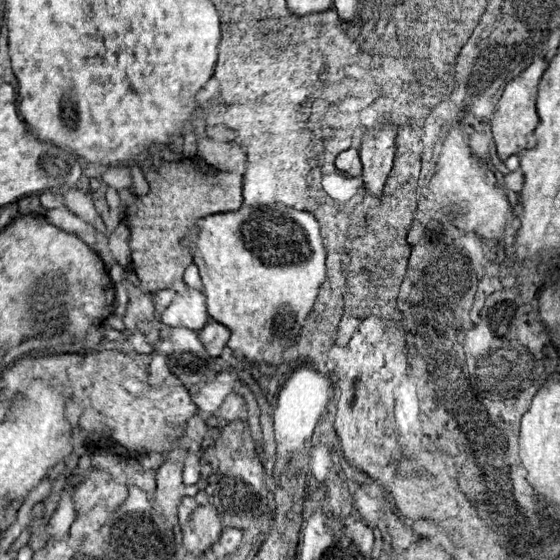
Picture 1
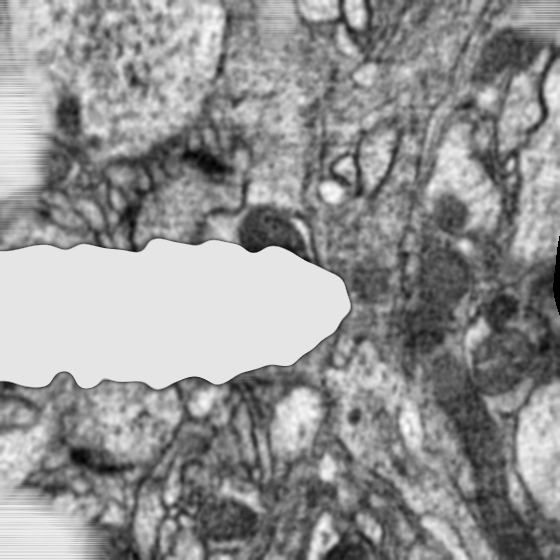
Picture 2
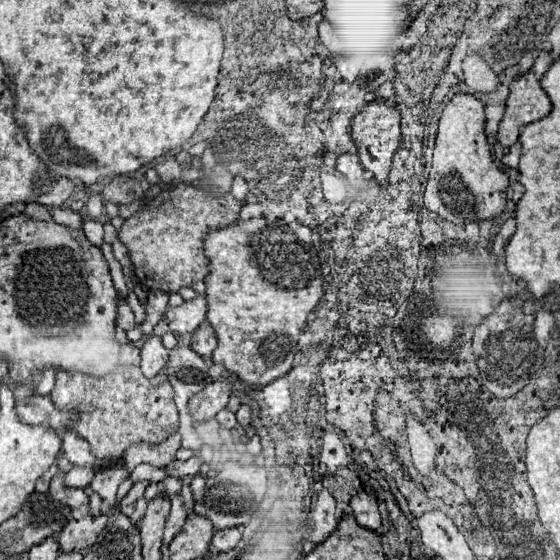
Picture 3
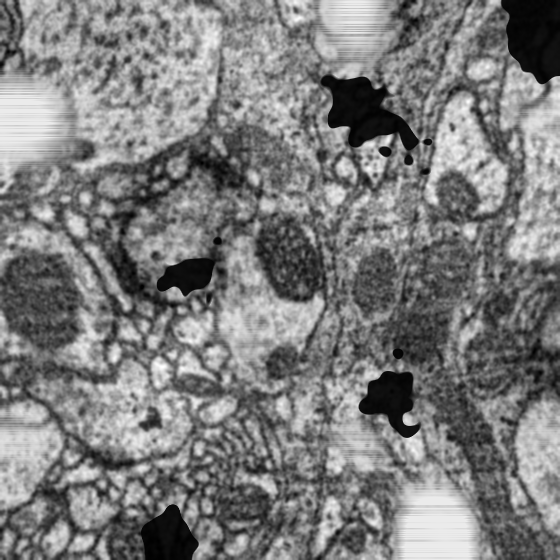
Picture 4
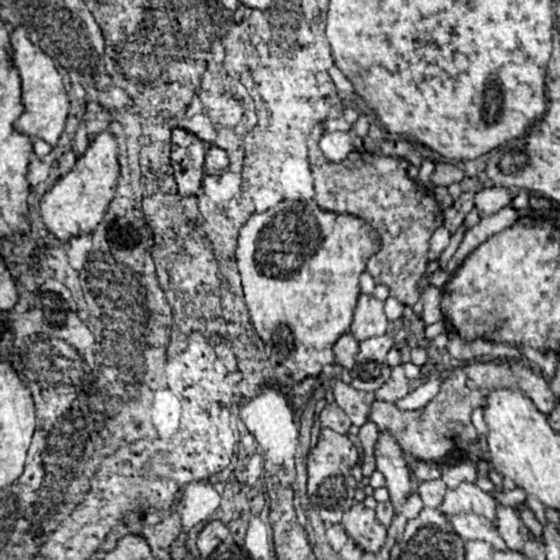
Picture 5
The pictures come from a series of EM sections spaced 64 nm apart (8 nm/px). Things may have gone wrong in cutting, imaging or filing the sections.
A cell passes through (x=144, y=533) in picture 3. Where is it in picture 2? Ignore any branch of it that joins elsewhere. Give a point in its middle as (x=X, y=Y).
(x=150, y=512)

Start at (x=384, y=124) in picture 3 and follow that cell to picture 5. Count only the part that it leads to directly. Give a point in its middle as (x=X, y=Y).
(x=187, y=151)

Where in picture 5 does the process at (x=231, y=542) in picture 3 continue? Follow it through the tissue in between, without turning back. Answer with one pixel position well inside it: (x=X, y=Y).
(x=336, y=536)

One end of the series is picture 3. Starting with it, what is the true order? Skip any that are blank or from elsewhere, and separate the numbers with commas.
3, 4, 2, 1, 5

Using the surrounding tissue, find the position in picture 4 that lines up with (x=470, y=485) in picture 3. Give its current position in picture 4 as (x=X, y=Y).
(x=466, y=484)

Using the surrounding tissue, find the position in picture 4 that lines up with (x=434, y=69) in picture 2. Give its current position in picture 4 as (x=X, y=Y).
(x=422, y=57)

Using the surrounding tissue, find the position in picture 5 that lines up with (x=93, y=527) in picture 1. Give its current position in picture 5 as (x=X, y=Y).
(x=481, y=543)

